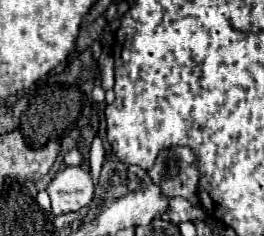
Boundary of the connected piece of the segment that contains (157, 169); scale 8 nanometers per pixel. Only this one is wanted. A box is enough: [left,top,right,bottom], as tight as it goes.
[148,146,198,204]

